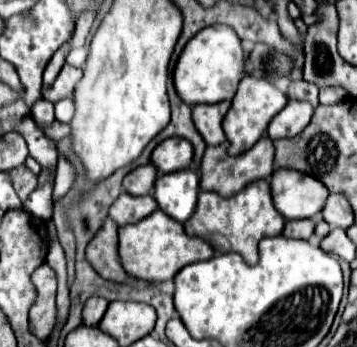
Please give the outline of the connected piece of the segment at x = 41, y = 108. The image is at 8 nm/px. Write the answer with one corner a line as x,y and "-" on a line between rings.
39,99
33,107
31,107
31,115
35,119
35,123
39,127
49,127
53,121
55,121
55,115
53,115
53,103
45,101
45,99

